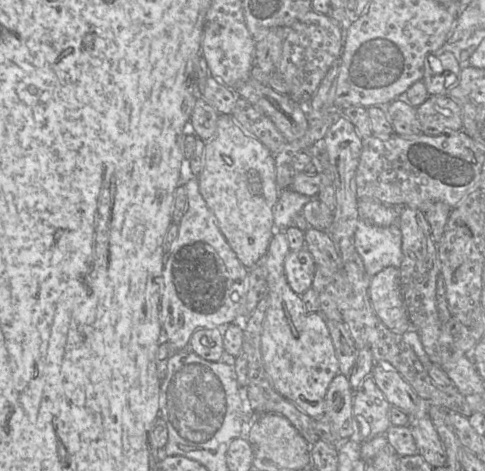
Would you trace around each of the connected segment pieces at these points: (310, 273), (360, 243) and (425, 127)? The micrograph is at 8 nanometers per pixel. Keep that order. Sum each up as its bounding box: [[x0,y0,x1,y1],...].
[[284,248,315,295],[353,218,403,276],[416,95,463,136]]

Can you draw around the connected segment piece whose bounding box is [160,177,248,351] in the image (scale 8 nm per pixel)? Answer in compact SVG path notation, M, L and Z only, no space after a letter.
M197 177L183 182L188 207L179 224L178 235L167 254L163 270L163 287L160 298L160 322L163 340L171 342L181 351L186 348L194 331L200 328L224 329L237 320L237 309L245 301L248 290L248 269L240 262L220 231L214 214L199 191Z

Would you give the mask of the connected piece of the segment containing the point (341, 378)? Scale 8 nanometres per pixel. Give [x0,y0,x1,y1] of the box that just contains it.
[324,373,355,439]

